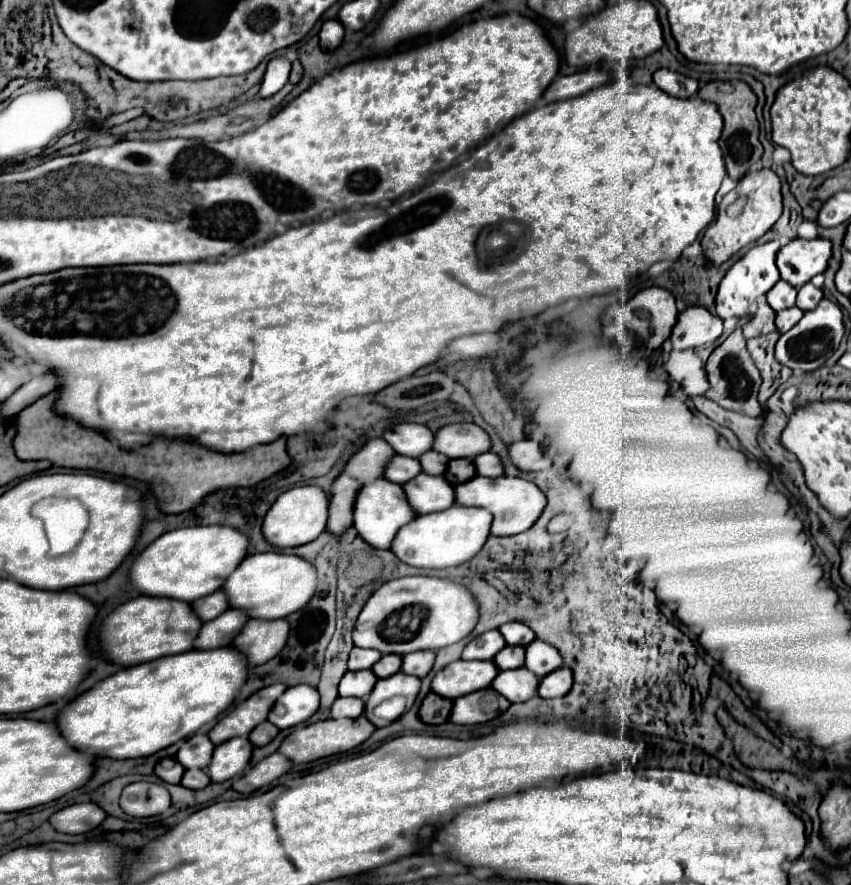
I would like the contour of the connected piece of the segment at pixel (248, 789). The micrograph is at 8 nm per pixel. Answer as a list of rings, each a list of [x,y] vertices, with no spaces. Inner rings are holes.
[[[274,752],[272,756],[250,766],[238,780],[234,780],[232,788],[242,794],[254,794],[264,786],[272,786],[280,776],[288,774],[292,766],[294,764],[286,756],[282,756],[280,752]]]

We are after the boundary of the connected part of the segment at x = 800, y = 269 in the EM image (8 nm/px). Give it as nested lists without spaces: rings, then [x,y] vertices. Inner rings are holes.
[[[796,238],[788,246],[780,248],[780,252],[776,256],[776,266],[780,270],[782,280],[792,284],[794,288],[800,288],[812,276],[822,274],[828,268],[830,256],[832,256],[830,240]]]

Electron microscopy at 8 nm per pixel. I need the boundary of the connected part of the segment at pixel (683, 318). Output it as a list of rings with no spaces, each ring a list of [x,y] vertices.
[[[688,306],[678,314],[678,322],[672,330],[674,350],[698,348],[700,344],[710,344],[722,336],[722,320],[710,314],[706,308]]]

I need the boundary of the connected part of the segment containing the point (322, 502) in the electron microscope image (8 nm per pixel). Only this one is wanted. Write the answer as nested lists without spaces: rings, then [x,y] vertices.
[[[294,486],[278,496],[278,500],[268,510],[262,532],[264,538],[278,546],[278,548],[290,548],[290,546],[302,546],[312,540],[316,540],[324,530],[328,522],[328,510],[330,510],[330,498],[328,494],[318,486]]]

